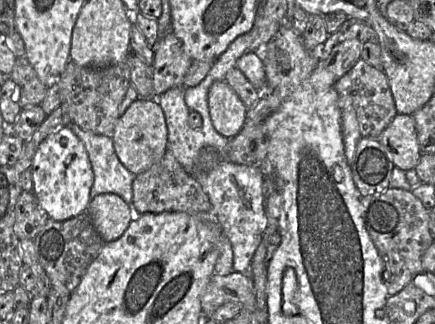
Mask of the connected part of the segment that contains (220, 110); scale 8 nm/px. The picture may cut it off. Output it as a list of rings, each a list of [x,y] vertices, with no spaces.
[[[214,82],[208,91],[208,107],[216,131],[232,138],[245,124],[247,108],[234,89],[226,82]]]

